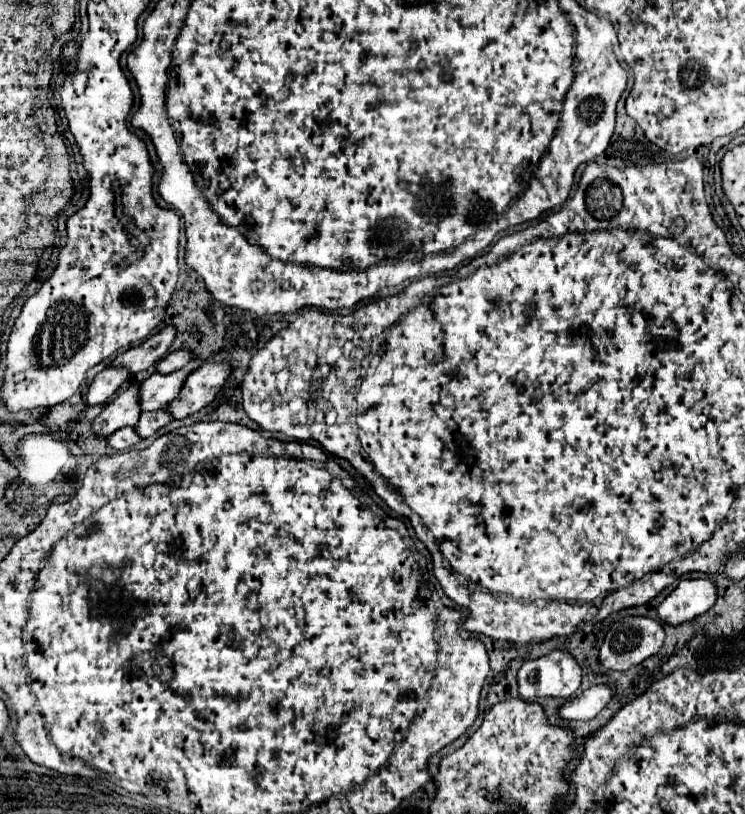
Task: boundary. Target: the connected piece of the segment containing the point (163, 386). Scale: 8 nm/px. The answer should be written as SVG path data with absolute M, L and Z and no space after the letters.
M190 361L184 369L180 369L178 373L170 373L170 375L160 375L154 373L150 375L146 381L140 383L138 387L138 397L140 397L140 411L156 411L156 409L164 409L172 397L176 397L182 389L184 379L188 377L190 371L194 371L196 367L200 367L202 361Z

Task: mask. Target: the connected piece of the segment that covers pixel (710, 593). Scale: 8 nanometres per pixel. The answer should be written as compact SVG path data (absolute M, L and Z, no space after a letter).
M682 579L660 603L660 621L676 627L706 613L716 603L716 587L710 579Z

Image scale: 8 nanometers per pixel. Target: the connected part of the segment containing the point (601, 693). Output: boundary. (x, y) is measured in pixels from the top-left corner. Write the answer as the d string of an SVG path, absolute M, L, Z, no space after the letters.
M594 685L586 689L580 697L576 695L574 701L566 699L564 705L558 707L558 717L564 721L588 721L594 719L612 699L612 689L606 685Z

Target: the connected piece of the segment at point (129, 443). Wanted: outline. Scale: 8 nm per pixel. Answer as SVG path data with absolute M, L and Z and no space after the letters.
M124 427L120 429L120 433L112 433L108 437L108 445L116 451L126 451L126 449L132 449L134 445L138 445L142 439L136 435L134 427Z

